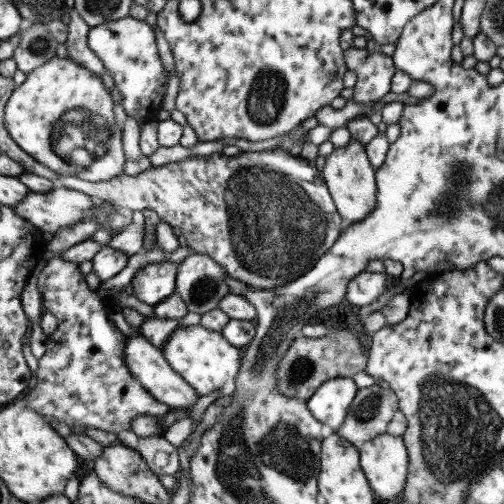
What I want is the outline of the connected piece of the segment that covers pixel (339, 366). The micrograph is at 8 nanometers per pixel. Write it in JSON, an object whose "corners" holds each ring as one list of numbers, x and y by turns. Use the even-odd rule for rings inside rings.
{"corners":[[343,326,336,330,331,328,323,338,299,337,289,347,289,351,279,363,277,369,277,388,281,394,289,398,299,398,307,400,317,390,319,386,329,379,336,377,351,378,353,374,365,370,365,356,361,354,355,338,349,334,350,329]]}

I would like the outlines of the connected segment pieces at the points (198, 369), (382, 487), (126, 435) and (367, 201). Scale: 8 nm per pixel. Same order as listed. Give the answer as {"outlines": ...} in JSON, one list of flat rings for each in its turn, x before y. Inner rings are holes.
{"outlines":[[[197,324,197,326,178,326,169,344,163,348,163,352,175,371,187,380,200,395,207,396,207,394,221,390,229,380,235,381,244,363,243,349,231,344,222,332]],[[381,434,357,447,362,471,376,500,393,500,404,490,408,455,399,436]],[[124,431,119,434,120,441,137,450,157,474,177,475,181,471,181,454,179,448,164,437,137,437,135,432]],[[351,138,345,146,333,148,325,156,320,174,326,181,339,216,342,216,343,221,347,221,348,225,363,221,371,213,376,198,374,168,371,166,366,149,361,142]]]}

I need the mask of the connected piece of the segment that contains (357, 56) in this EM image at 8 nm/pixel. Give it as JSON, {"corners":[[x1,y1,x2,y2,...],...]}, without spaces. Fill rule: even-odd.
{"corners":[[353,46,347,48,345,56,347,70,353,71,357,77,350,100,355,104,369,104,390,92,395,68,389,56,378,49,368,52,365,48]]}

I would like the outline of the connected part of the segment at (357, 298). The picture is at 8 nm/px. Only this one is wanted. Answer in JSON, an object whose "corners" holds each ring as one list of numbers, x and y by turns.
{"corners":[[359,272,355,279,352,279,346,285,346,300,349,304,355,306,367,306,371,302,375,302,375,299,379,294,385,290,385,273,384,272]]}

